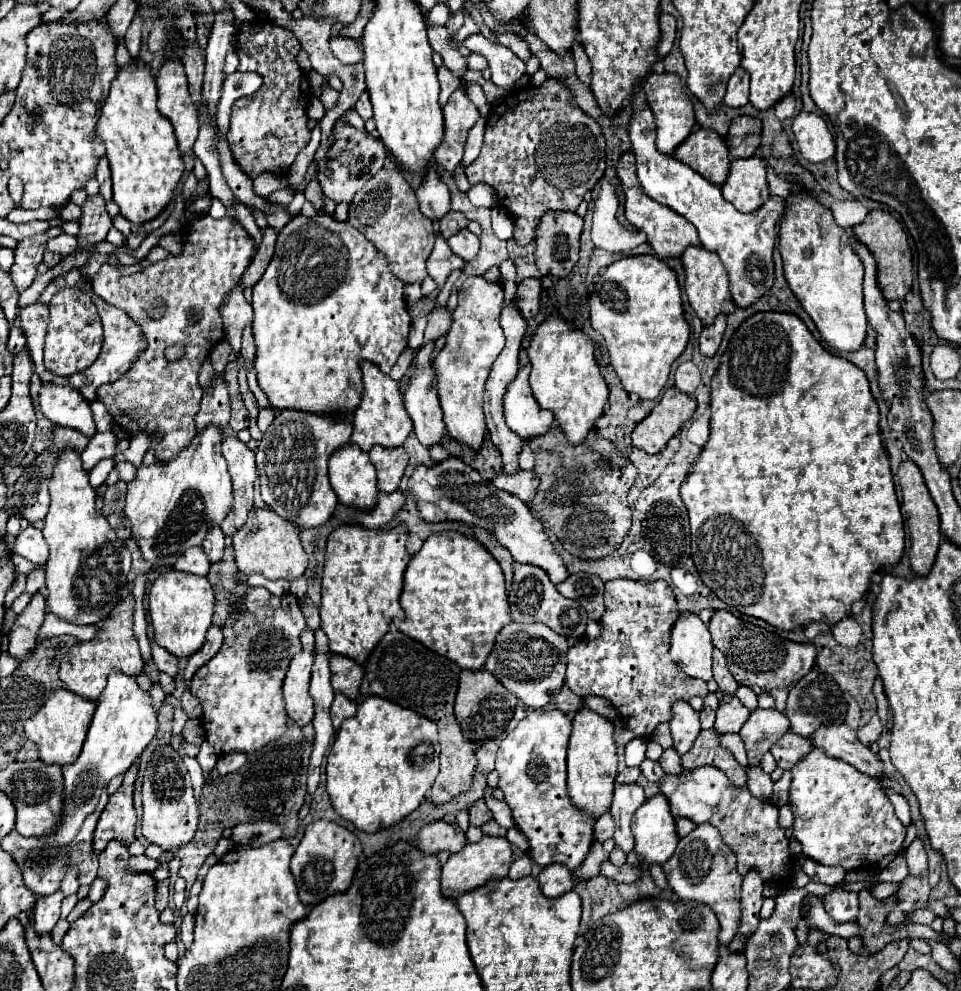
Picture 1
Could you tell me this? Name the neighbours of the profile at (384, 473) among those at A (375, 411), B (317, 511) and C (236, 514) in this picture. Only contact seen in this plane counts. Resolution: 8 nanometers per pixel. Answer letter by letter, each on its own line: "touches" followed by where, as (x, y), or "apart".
A: touches (384, 446)
B: apart
C: apart

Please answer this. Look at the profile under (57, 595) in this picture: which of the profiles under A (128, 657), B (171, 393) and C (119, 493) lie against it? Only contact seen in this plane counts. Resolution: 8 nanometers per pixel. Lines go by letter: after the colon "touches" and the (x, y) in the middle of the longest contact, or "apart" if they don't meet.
A: touches (111, 611)
B: apart
C: touches (111, 527)

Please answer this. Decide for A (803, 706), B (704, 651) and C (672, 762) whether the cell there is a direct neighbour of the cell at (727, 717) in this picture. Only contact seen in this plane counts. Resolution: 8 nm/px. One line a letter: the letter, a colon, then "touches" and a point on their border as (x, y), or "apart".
A: apart
B: apart
C: apart

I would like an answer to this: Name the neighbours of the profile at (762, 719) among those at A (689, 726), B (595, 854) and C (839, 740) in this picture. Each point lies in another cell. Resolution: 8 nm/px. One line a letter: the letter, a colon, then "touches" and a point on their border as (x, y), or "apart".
A: apart
B: apart
C: apart

